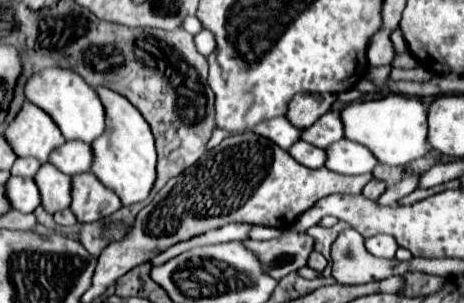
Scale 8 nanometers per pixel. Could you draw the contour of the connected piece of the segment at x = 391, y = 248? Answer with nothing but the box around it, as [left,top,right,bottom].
[365,236,397,258]

